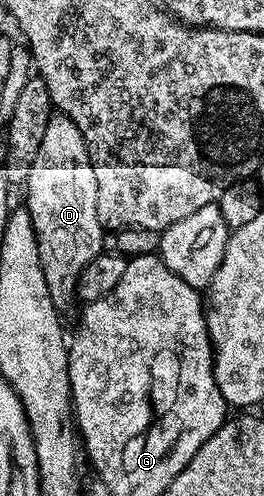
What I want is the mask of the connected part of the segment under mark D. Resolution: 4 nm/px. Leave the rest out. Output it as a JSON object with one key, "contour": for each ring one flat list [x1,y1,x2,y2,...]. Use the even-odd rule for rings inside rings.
{"contour":[[55,114,47,122,39,155,35,158,35,166,31,166,31,174,25,180,23,191,23,206,29,211,39,246,43,278,47,278,47,294,51,294,51,302,58,313,66,314,77,300,77,283,83,270,103,251,95,170,89,164,83,134,79,134,79,126,75,126,71,118]]}

